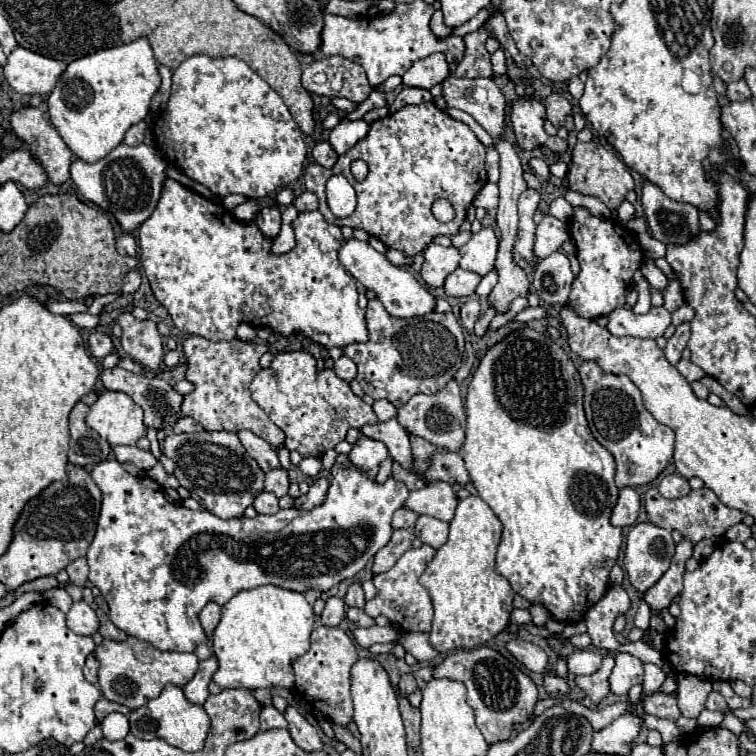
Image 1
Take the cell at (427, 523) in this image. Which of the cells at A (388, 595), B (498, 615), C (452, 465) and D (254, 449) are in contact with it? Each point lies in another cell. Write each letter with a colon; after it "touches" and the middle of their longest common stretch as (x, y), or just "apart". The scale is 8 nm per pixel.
A: touches (429, 545)
B: touches (447, 537)
C: apart
D: apart

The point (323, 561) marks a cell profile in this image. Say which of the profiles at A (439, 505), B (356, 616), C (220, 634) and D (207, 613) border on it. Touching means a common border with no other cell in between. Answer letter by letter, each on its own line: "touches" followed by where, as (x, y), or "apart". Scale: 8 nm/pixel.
A: touches (407, 499)
B: apart
C: touches (264, 585)
D: touches (199, 618)

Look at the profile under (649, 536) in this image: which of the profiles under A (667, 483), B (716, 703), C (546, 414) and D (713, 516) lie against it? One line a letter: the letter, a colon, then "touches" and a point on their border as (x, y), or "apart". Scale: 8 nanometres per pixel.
A: apart
B: apart
C: touches (623, 545)
D: touches (659, 526)

